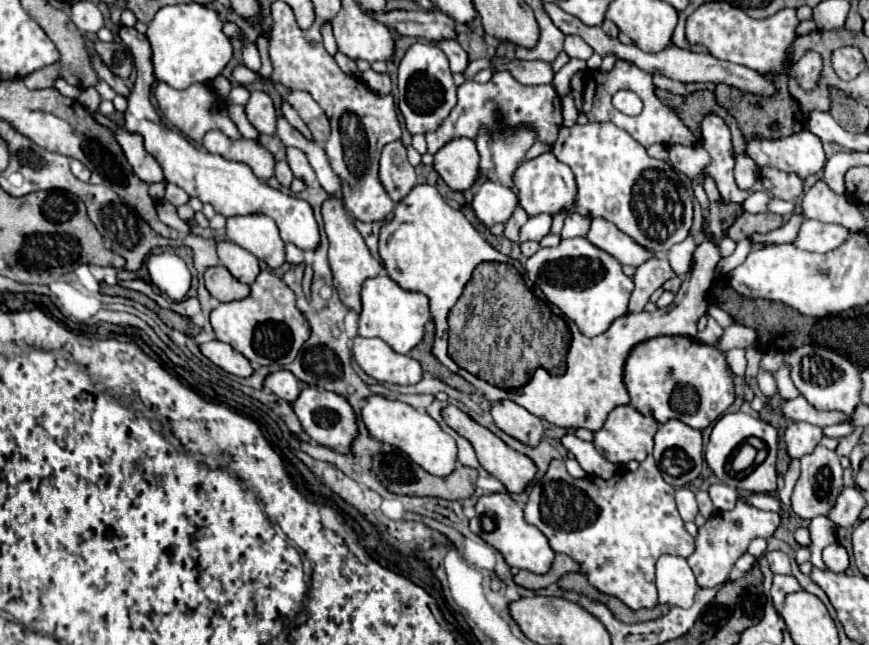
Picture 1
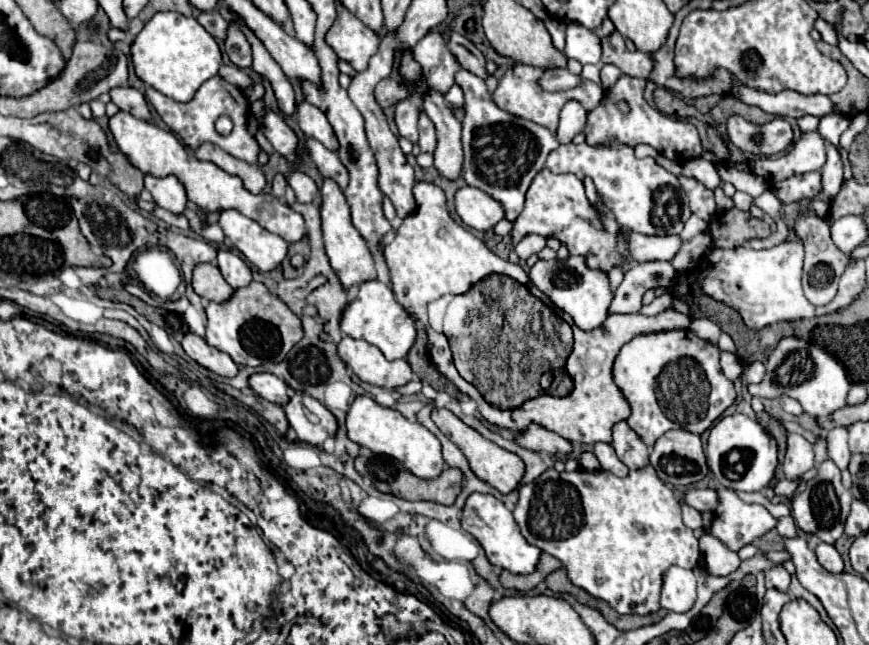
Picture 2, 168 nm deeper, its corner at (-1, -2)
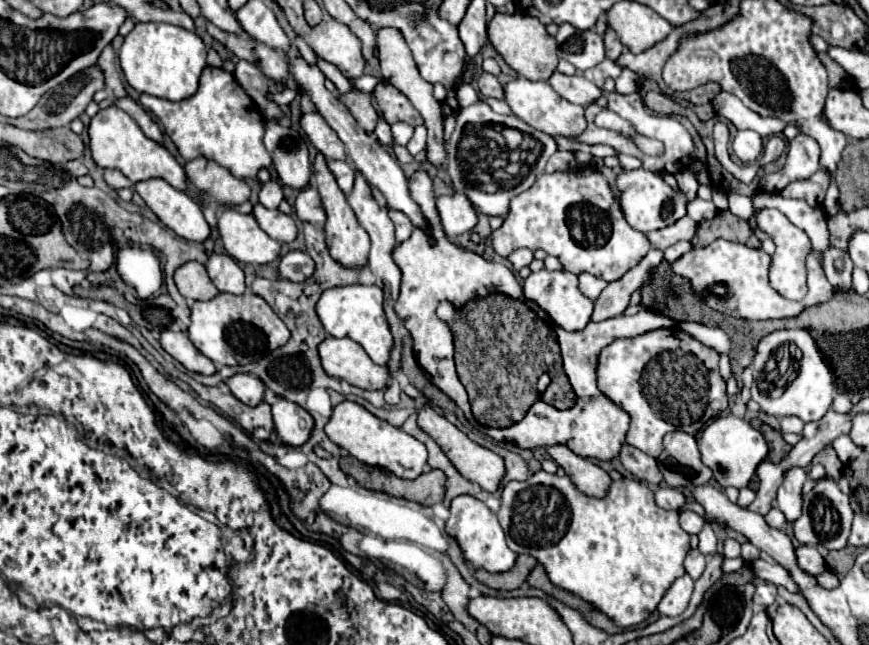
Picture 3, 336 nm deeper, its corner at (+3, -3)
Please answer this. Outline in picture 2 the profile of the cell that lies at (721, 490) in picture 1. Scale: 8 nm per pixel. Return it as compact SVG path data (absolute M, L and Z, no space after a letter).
M713 488L689 490L689 492L685 492L685 496L681 498L681 502L697 508L699 512L703 512L703 510L713 510L713 506L717 506L717 492L715 492Z

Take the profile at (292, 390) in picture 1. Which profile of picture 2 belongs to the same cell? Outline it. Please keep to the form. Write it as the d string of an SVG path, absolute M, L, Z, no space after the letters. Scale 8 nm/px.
M253 374L249 378L249 386L253 388L255 394L259 394L269 402L275 402L279 406L285 406L285 402L289 402L289 396L287 396L289 386L275 374Z

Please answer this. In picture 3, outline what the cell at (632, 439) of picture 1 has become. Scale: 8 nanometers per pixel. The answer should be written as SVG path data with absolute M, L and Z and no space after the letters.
M627 443L621 447L619 461L631 475L645 481L647 485L661 485L663 483L661 471L657 471L657 461L653 457L645 455L643 451L637 451L635 447L631 447Z

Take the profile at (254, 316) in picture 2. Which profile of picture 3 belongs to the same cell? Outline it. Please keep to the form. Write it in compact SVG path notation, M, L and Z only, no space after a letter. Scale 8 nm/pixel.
M219 293L209 301L195 301L191 305L191 321L187 327L191 343L213 363L219 365L247 365L269 351L285 345L291 337L285 323L273 313L273 309L255 293L243 295Z

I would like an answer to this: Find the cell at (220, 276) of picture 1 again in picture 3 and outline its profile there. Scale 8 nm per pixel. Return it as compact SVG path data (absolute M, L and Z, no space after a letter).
M187 261L185 265L177 267L173 281L179 293L189 301L209 301L219 293L211 283L205 267L197 261Z

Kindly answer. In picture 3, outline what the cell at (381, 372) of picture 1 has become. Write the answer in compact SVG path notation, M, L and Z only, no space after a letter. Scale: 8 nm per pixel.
M327 337L317 347L323 371L329 377L347 381L349 385L361 387L365 391L383 389L389 379L389 369L373 363L365 349L351 339Z

